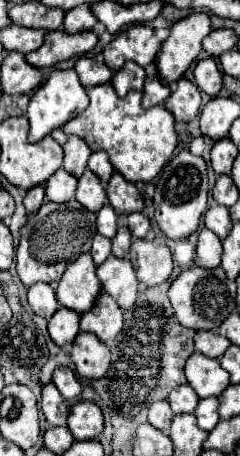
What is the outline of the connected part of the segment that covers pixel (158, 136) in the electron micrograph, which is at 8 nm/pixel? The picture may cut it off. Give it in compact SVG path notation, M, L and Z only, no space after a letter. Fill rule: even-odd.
M112 84L92 86L88 90L90 106L68 120L64 124L66 134L80 136L90 150L104 150L112 162L112 166L132 182L150 182L162 166L172 158L176 150L176 132L174 132L174 116L164 106L142 108L142 92L128 92L126 98L120 98Z

